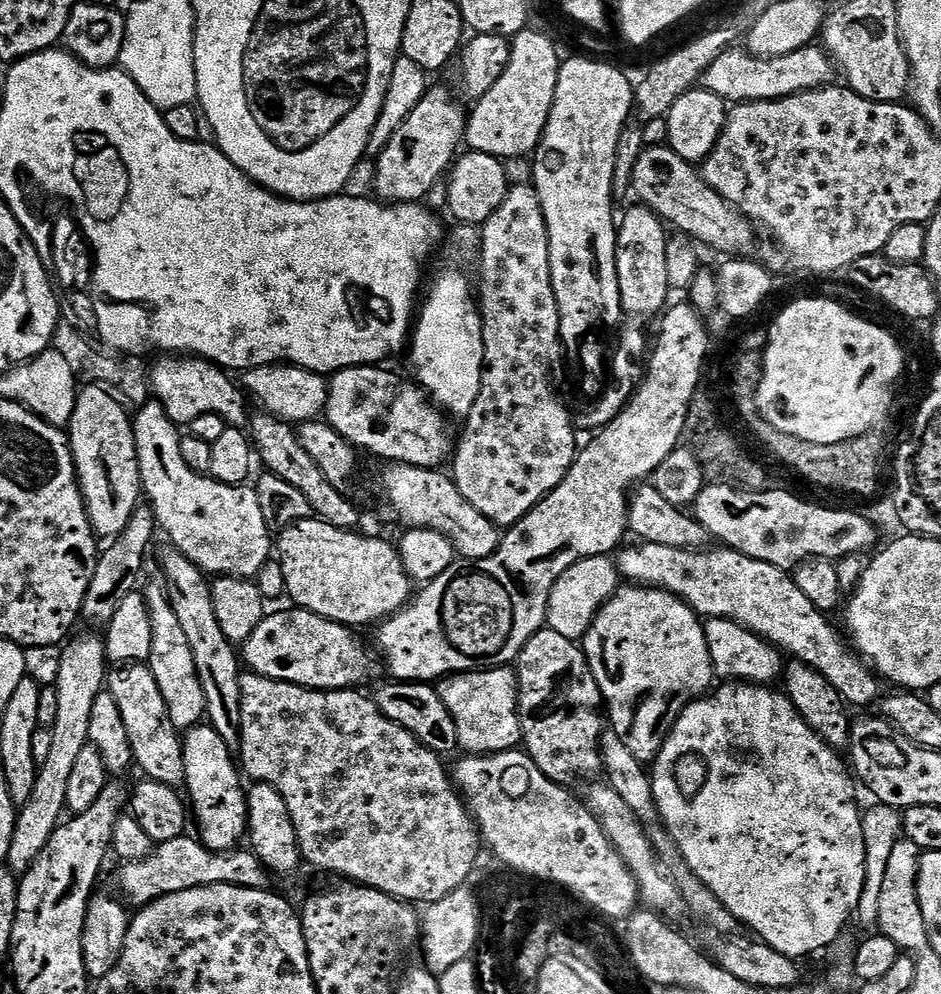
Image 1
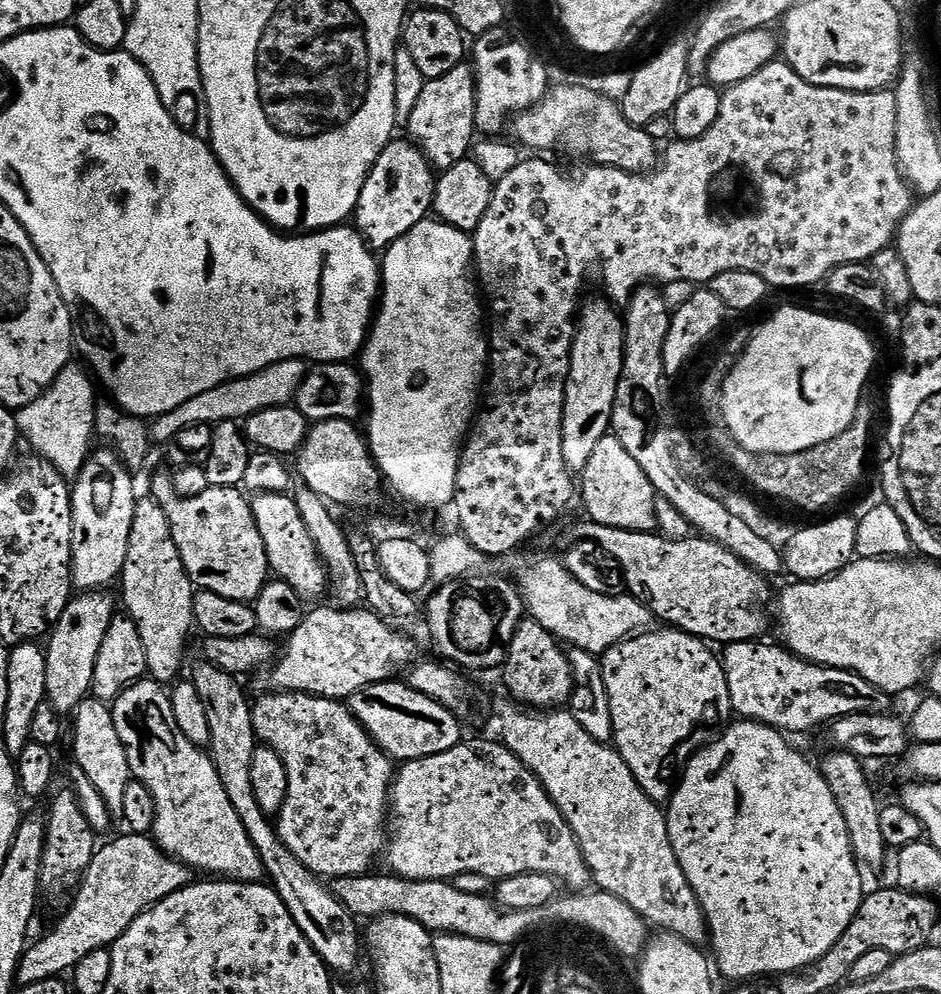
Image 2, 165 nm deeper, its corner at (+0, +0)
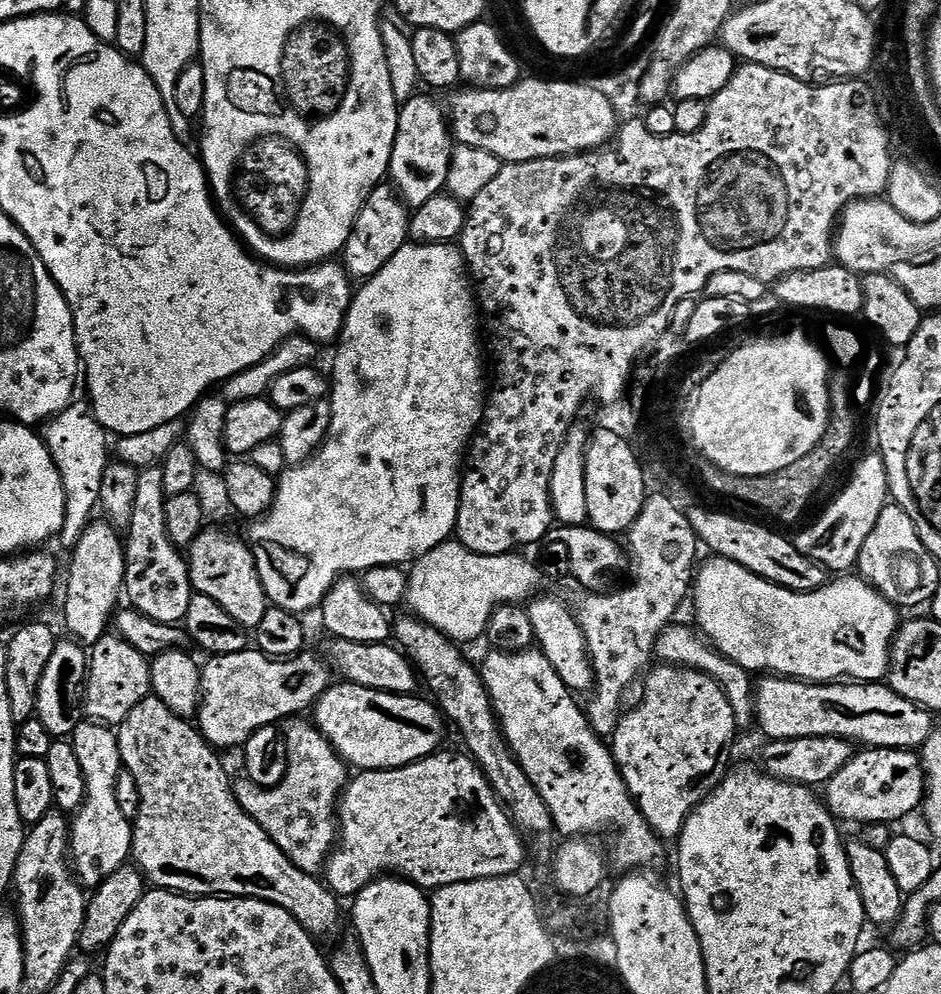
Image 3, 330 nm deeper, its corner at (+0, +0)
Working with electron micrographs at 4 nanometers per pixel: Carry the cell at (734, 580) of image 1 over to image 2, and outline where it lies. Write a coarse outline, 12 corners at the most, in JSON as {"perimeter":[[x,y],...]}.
{"perimeter":[[589,520],[566,536],[620,563],[629,595],[719,646],[755,641],[774,592],[703,536]]}

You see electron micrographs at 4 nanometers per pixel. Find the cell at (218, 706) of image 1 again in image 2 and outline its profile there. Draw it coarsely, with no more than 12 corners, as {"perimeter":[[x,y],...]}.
{"perimeter":[[233,673],[190,676],[222,787],[270,887],[333,973],[352,972],[362,928],[302,866],[254,798],[252,704]]}

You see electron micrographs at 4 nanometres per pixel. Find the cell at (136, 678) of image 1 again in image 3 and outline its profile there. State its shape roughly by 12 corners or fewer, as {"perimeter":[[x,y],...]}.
{"perimeter":[[147,696],[118,725],[149,885],[261,900],[313,938],[341,901],[236,801],[217,749]]}

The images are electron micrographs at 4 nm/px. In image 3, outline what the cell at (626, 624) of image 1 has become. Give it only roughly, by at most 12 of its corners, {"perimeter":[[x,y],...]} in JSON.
{"perimeter":[[660,664],[610,747],[661,841],[726,775],[720,684]]}

